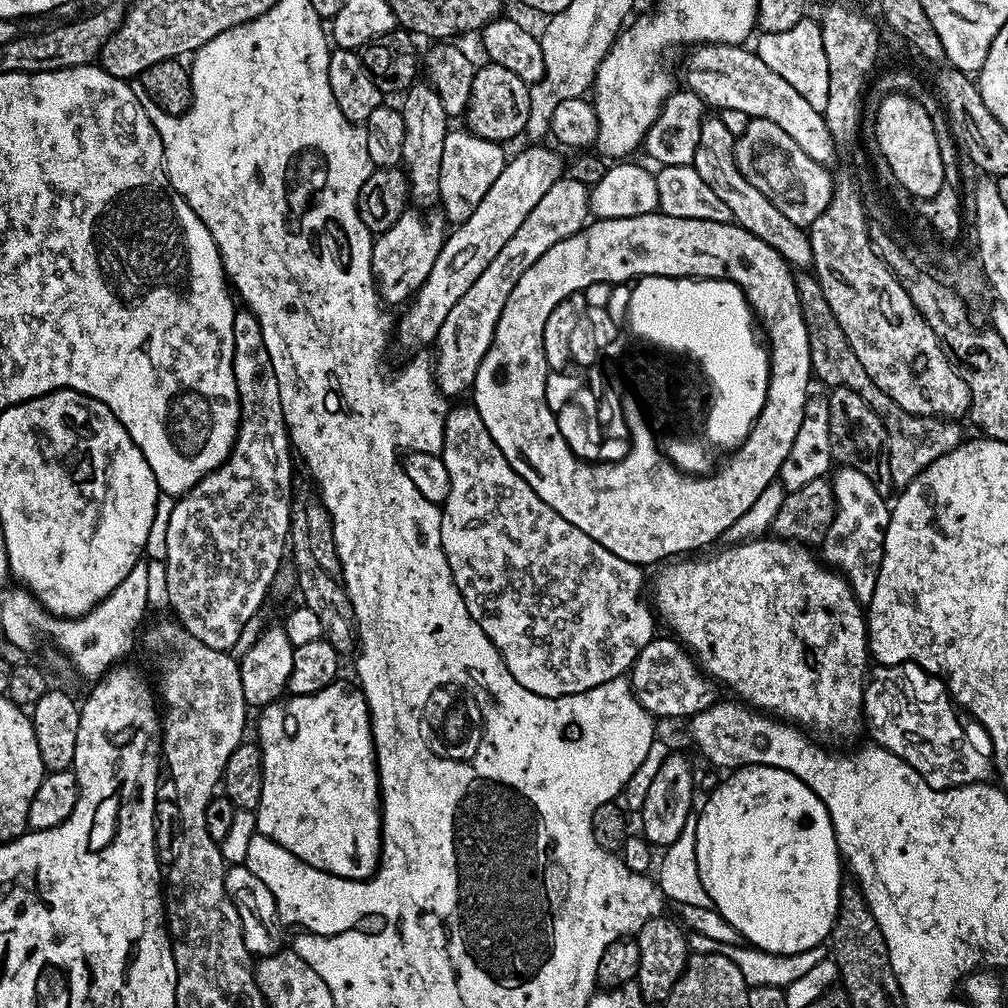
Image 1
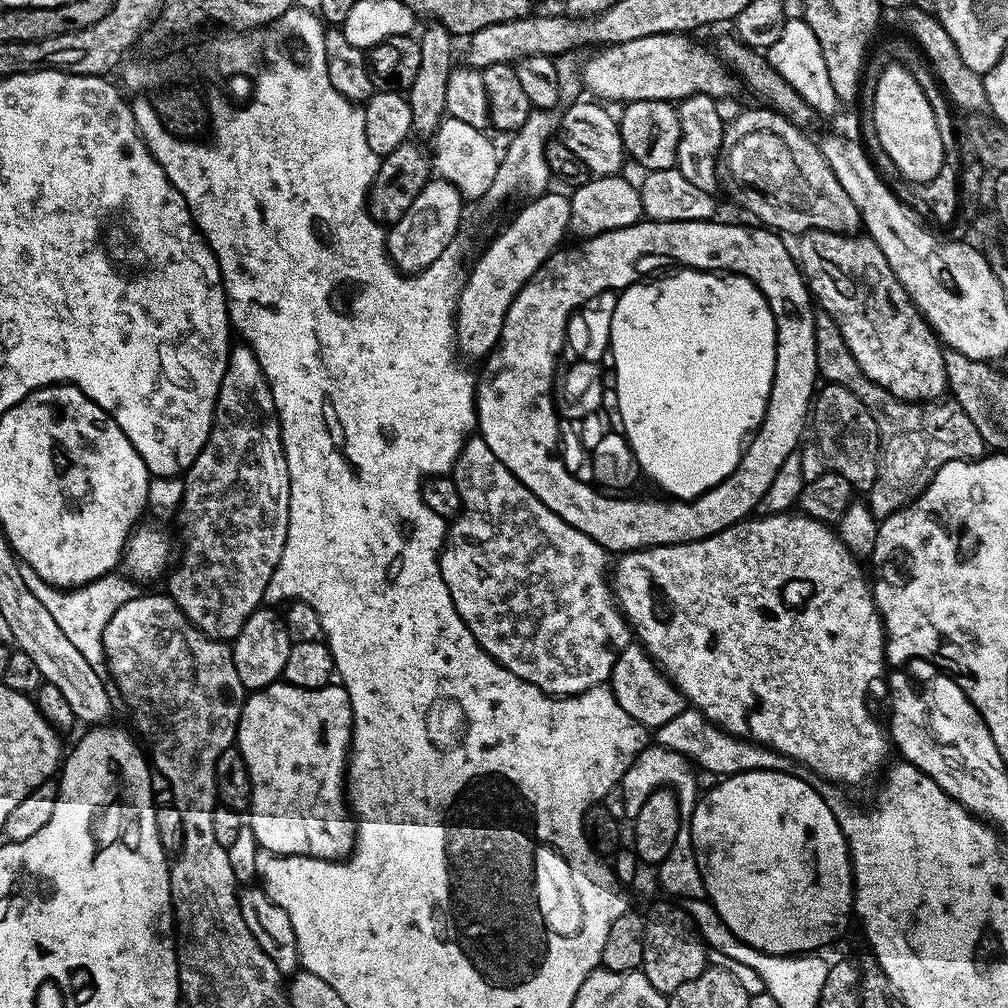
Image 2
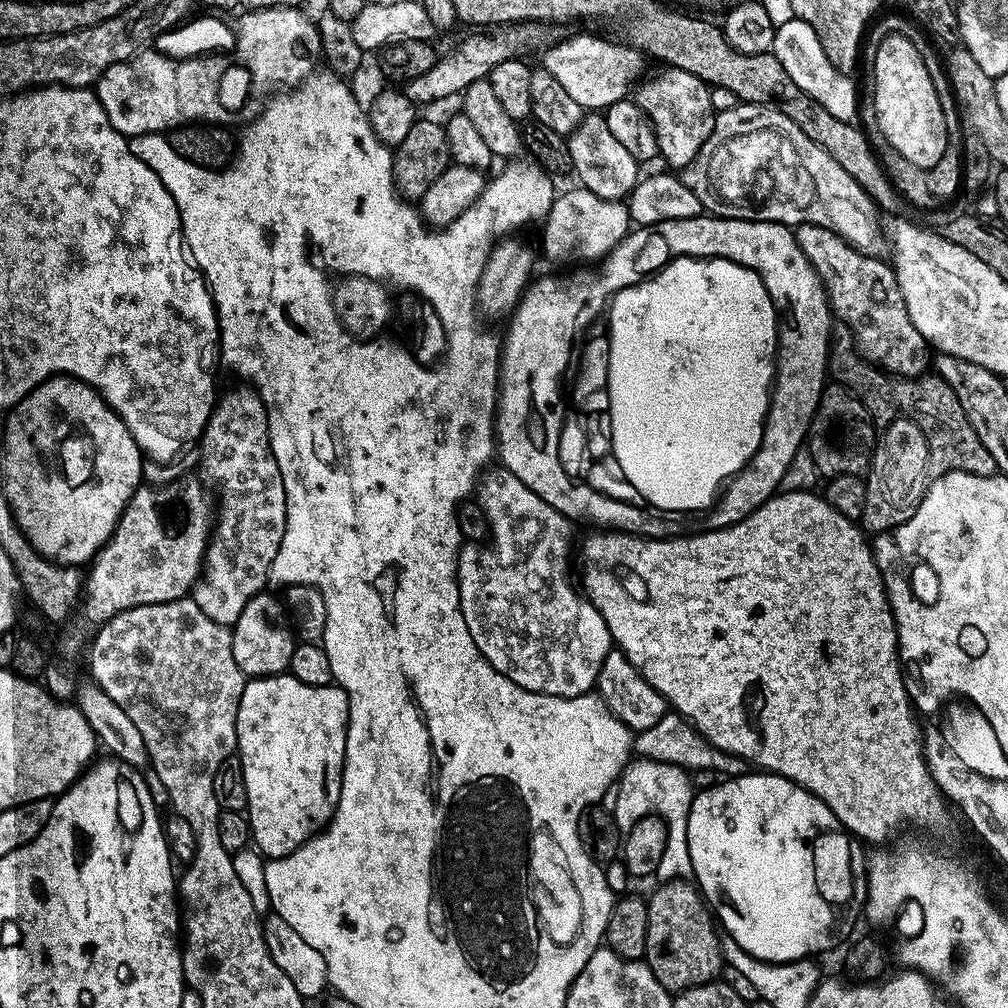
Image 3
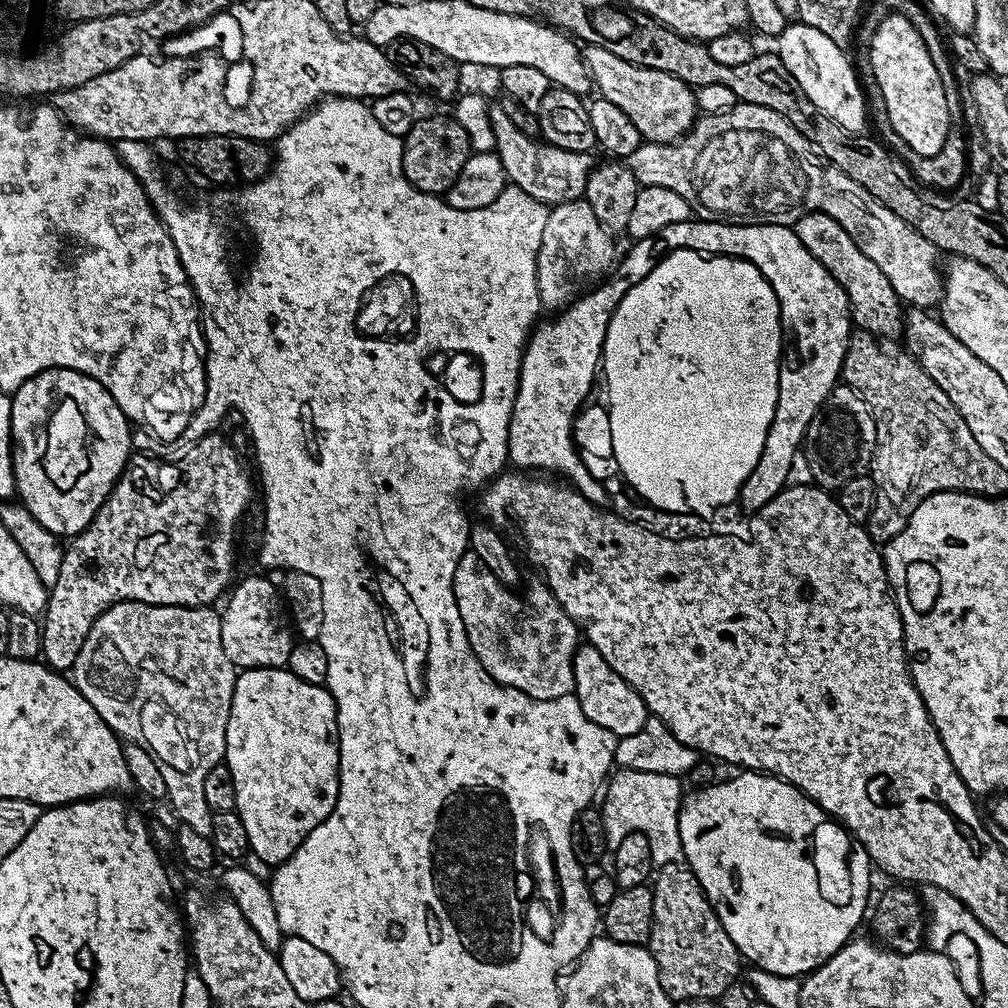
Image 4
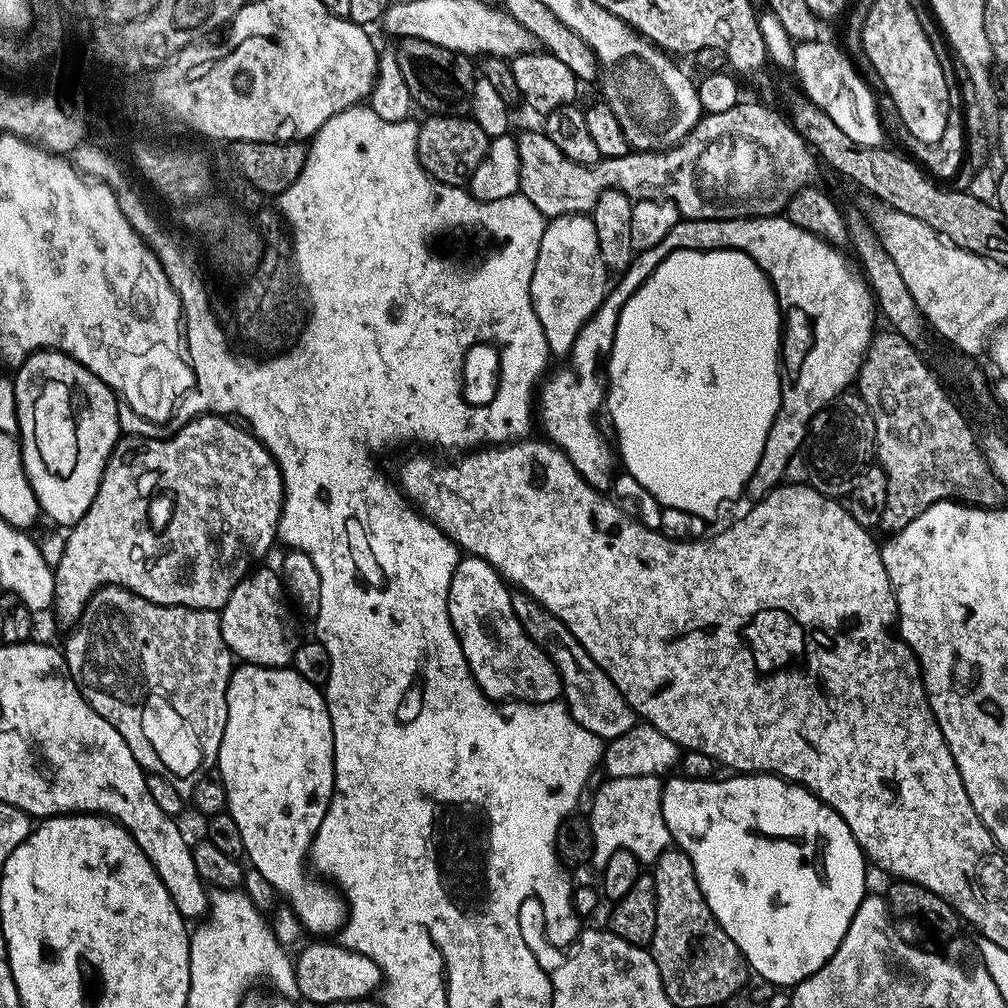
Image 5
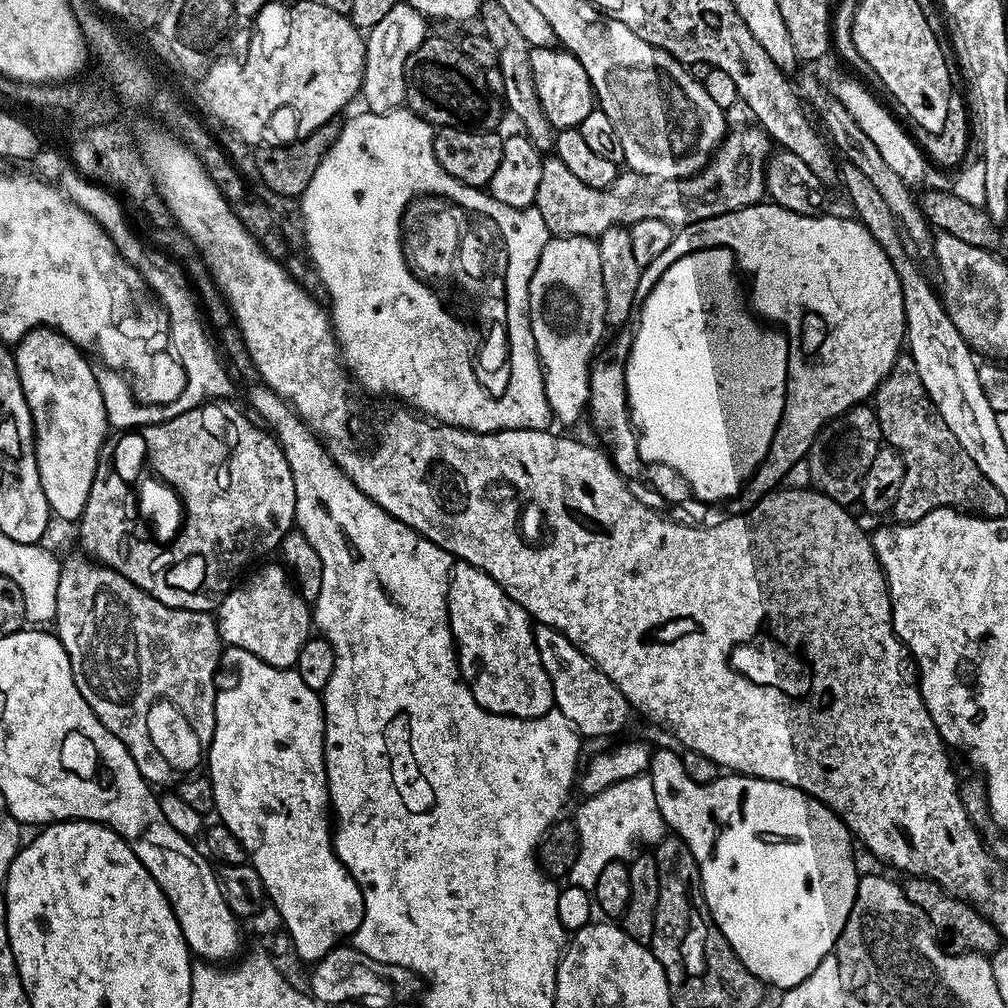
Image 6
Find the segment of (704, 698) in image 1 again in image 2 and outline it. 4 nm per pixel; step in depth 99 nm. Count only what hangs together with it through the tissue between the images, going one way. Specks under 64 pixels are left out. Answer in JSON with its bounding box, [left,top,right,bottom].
[610,642,686,730]

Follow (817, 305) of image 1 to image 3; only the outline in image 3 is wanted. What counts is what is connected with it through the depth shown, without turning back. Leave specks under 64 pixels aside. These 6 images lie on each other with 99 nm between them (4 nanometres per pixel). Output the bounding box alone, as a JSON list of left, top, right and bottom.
[828,323,998,533]

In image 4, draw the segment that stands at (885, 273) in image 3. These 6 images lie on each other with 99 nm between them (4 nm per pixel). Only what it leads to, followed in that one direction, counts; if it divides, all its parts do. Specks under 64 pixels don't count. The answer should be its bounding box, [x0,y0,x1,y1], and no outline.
[794,212,905,338]

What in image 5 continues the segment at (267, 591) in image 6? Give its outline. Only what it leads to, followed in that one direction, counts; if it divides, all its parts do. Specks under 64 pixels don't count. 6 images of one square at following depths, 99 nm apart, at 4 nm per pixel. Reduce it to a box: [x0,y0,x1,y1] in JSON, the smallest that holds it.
[219,568,298,668]

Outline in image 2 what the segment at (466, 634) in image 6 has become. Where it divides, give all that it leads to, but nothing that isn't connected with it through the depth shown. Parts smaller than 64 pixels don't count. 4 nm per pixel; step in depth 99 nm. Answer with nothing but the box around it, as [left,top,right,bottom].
[440,434,634,696]

